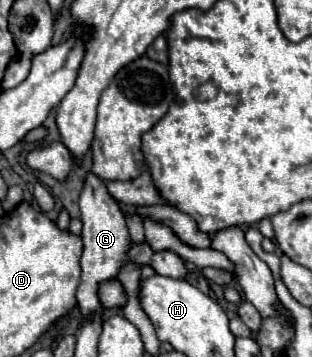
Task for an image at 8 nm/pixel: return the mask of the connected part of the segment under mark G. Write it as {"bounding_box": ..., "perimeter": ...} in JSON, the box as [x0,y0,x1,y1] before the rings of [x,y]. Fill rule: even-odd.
{"bounding_box":[77,173,129,315],"perimeter":[[[87,173],[85,185],[79,197],[81,207],[81,221],[83,221],[83,255],[81,255],[81,285],[77,289],[77,301],[83,315],[101,311],[99,297],[97,297],[97,285],[105,279],[115,277],[121,271],[121,263],[125,261],[125,253],[129,249],[129,231],[125,225],[125,217],[119,209],[119,203],[109,197],[109,191],[105,189],[105,181],[99,179],[95,173]]]}

